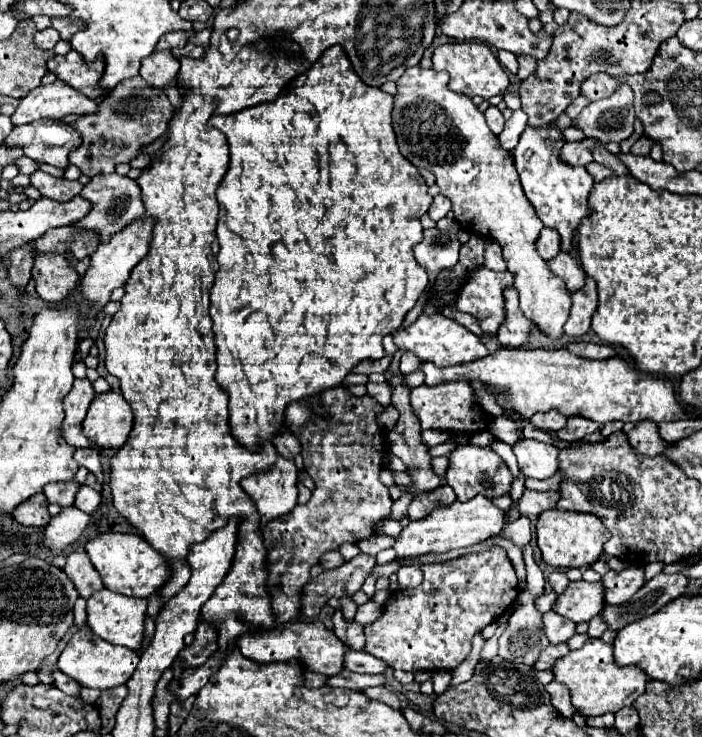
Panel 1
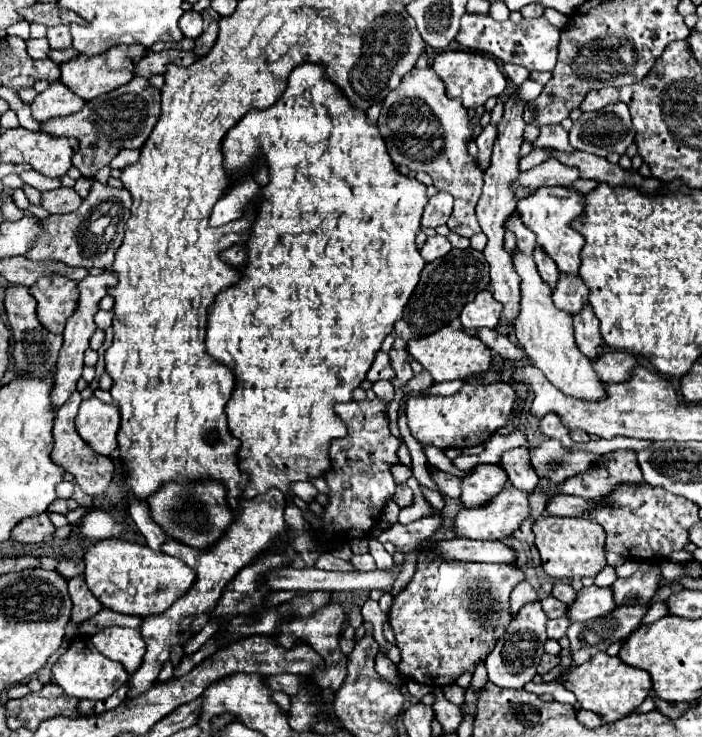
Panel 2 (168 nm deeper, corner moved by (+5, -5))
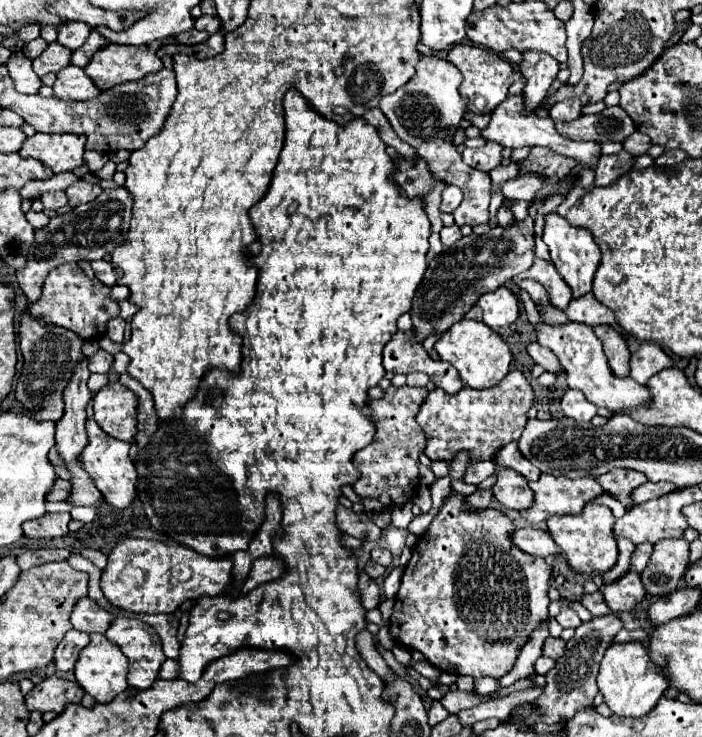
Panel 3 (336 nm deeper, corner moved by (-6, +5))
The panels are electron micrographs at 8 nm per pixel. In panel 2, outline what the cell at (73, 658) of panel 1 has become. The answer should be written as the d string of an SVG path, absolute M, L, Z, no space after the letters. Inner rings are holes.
M79 635L79 637L75 637L69 643L69 649L53 665L53 679L71 697L99 701L99 699L111 697L119 687L123 687L127 683L127 679L129 679L129 673L127 673L127 669L121 663L111 661L109 657L101 655L93 647L93 643L91 643L89 637Z

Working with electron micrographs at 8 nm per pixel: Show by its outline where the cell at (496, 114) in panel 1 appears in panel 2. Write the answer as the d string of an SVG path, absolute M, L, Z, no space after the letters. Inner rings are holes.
M491 123L485 125L483 131L479 133L479 137L475 139L475 143L477 143L477 147L479 147L479 157L477 157L477 161L481 163L481 169L489 167L489 155L491 155L491 151L493 151L495 139L497 139L497 127L491 125Z

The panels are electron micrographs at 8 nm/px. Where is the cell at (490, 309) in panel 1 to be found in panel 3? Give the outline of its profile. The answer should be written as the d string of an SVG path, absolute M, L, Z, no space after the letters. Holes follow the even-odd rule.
M506 287L484 293L478 299L478 305L484 311L484 323L490 325L492 329L500 329L500 327L508 327L508 325L516 323L516 319L520 315L518 303L520 303L518 297Z

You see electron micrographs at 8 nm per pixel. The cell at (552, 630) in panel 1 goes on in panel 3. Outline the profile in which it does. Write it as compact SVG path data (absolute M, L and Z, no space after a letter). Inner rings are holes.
M564 607L560 613L558 613L558 623L562 625L562 627L578 627L578 625L582 625L582 621L580 621L580 617L576 615L576 611L572 611L570 607Z

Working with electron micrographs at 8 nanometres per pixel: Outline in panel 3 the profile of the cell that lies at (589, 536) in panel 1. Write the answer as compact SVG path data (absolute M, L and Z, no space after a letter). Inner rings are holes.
M588 503L580 515L556 515L548 521L548 531L568 559L568 565L578 573L606 573L618 559L618 547L612 533L614 515L606 505Z

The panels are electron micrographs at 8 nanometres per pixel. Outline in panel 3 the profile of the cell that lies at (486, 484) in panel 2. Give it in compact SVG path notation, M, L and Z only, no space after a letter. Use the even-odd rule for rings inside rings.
M496 469L496 485L492 487L496 501L514 511L526 511L534 505L534 493L528 487L528 481L520 477L518 473L512 473L512 469Z

